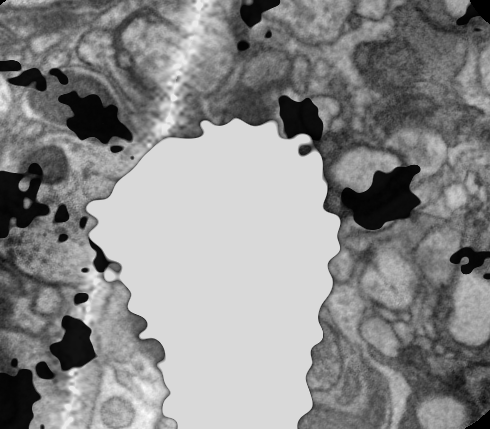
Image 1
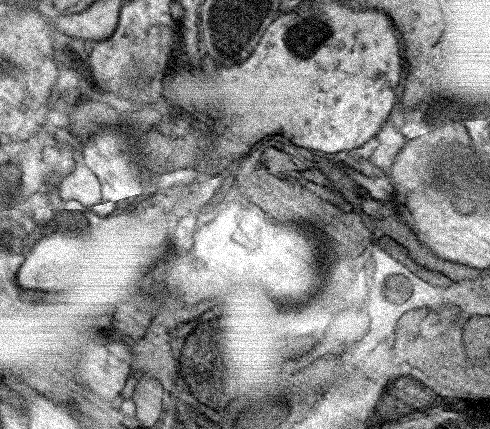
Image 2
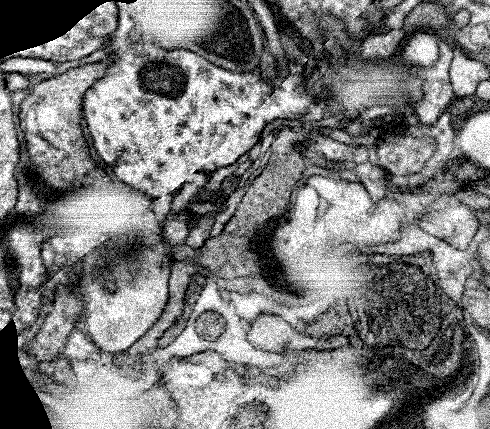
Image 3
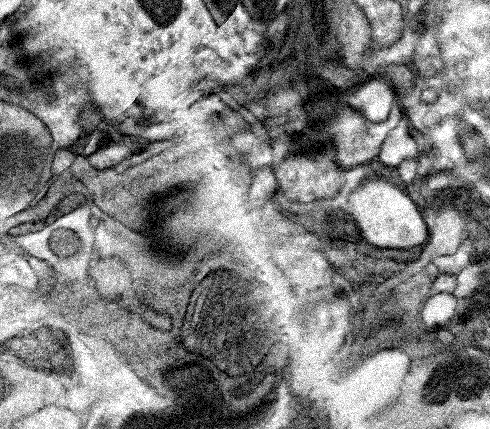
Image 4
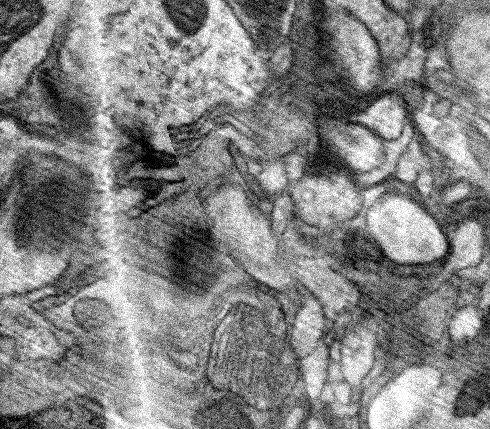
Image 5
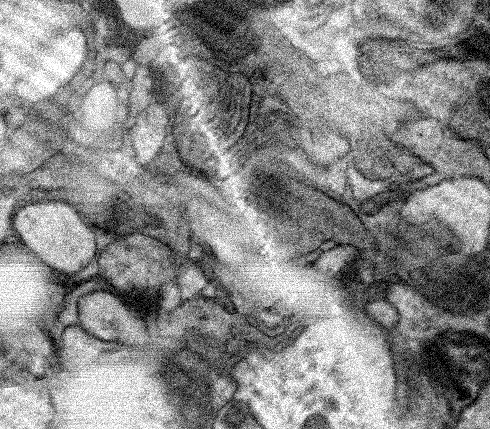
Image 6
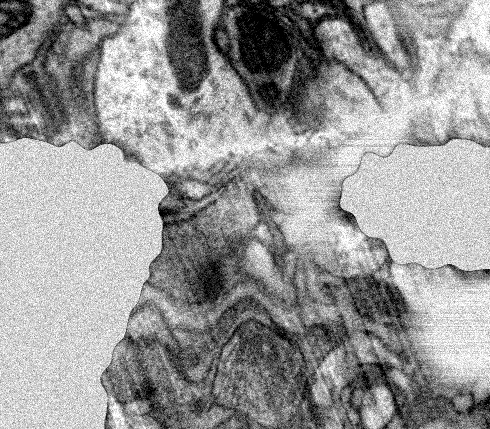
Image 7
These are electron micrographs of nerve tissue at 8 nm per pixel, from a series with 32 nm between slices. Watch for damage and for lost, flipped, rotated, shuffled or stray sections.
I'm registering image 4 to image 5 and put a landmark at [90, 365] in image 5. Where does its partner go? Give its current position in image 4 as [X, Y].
[61, 296]

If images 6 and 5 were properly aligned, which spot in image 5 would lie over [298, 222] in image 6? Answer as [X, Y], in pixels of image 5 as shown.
[164, 237]

